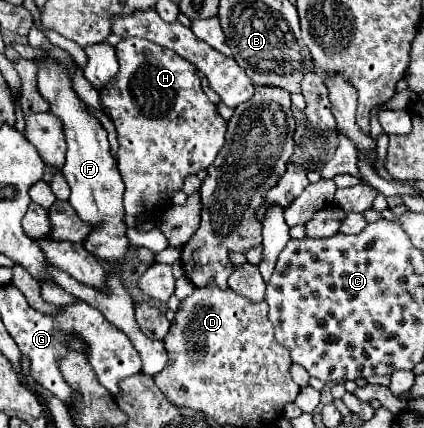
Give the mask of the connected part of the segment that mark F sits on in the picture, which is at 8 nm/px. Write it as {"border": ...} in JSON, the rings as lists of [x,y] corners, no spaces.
{"border":[[[48,52],[46,58],[40,60],[38,90],[50,102],[50,112],[64,122],[68,152],[66,152],[66,164],[62,166],[62,174],[72,190],[68,202],[76,210],[78,218],[92,226],[92,232],[84,238],[82,246],[98,260],[118,264],[124,260],[130,240],[126,238],[128,226],[124,224],[124,206],[122,206],[124,182],[120,172],[116,172],[116,160],[110,154],[110,144],[106,138],[108,134],[100,126],[100,122],[88,114],[86,104],[72,90],[70,74],[62,66],[58,66],[48,56]]]}

